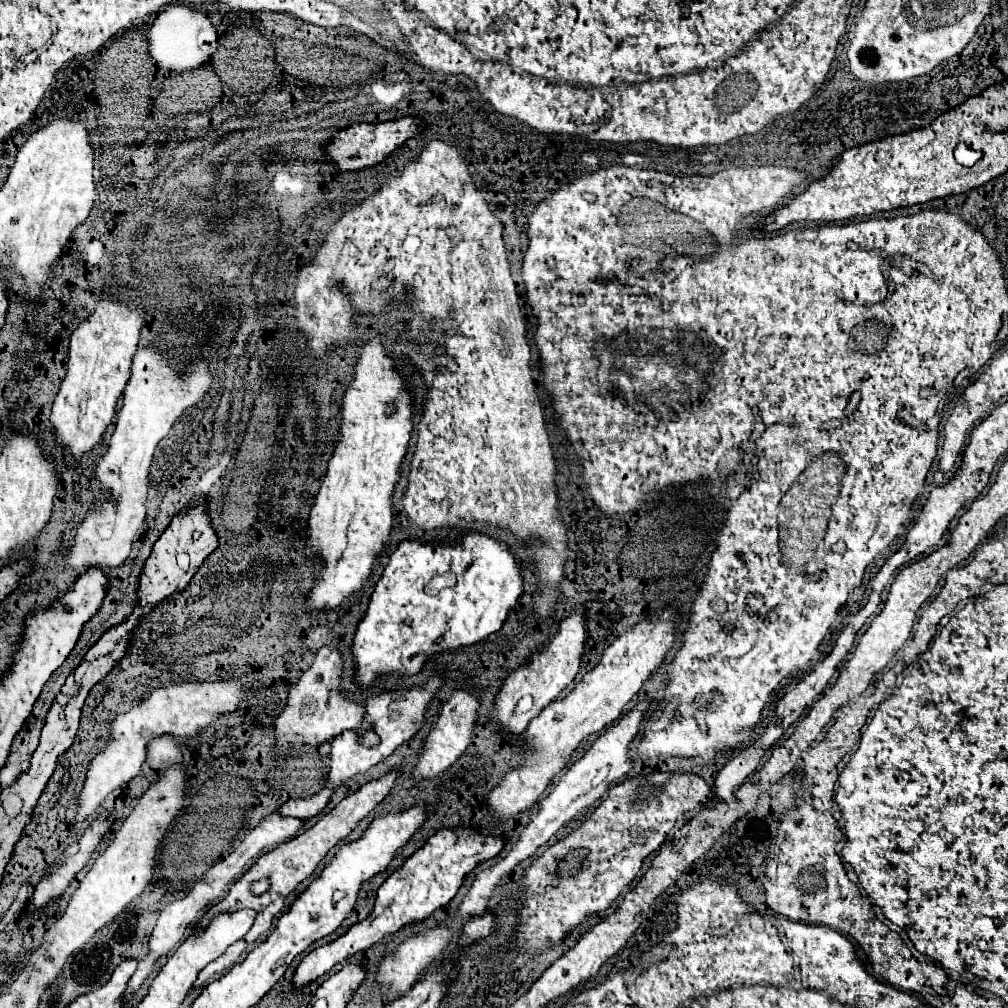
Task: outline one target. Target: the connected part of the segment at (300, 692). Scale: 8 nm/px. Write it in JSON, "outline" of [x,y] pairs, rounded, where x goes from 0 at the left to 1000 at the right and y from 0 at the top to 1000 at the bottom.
{"outline":[[[328,637],[320,641],[314,651],[311,663],[299,669],[297,677],[287,685],[287,694],[279,710],[273,714],[275,738],[273,744],[283,746],[293,740],[307,740],[316,742],[318,736],[330,734],[338,724],[350,724],[356,730],[360,740],[374,740],[376,730],[368,720],[360,720],[362,710],[362,696],[354,696],[350,692],[340,690],[338,675],[340,675],[340,653],[338,653],[338,639]]]}

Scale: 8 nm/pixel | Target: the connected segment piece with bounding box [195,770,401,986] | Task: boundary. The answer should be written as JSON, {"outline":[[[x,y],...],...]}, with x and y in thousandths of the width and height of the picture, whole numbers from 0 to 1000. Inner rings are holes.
{"outline":[[[386,764],[382,770],[364,776],[364,778],[358,780],[354,786],[346,788],[344,792],[340,792],[328,806],[320,808],[320,812],[318,812],[313,819],[309,819],[307,823],[303,823],[303,825],[297,827],[295,831],[291,831],[291,833],[287,833],[287,835],[281,835],[279,839],[275,839],[275,841],[267,843],[265,847],[261,847],[261,849],[231,877],[231,881],[229,881],[229,885],[225,887],[225,891],[221,891],[217,897],[213,897],[213,899],[205,905],[205,909],[213,907],[213,903],[223,903],[223,901],[227,901],[227,903],[251,901],[251,903],[255,905],[253,917],[251,917],[251,921],[247,923],[247,927],[245,927],[243,931],[239,931],[237,935],[229,937],[229,938],[223,942],[221,948],[217,948],[213,954],[205,956],[205,958],[199,962],[199,966],[197,966],[195,974],[193,974],[193,978],[205,974],[205,972],[207,972],[209,968],[213,968],[215,964],[219,966],[219,964],[227,962],[227,960],[235,954],[235,950],[239,948],[239,944],[245,940],[245,937],[251,937],[259,927],[263,927],[263,925],[269,921],[271,911],[273,911],[273,909],[277,907],[277,903],[281,901],[285,887],[289,887],[301,873],[305,873],[305,871],[311,867],[311,863],[314,861],[314,857],[324,849],[324,845],[326,845],[332,837],[336,837],[338,833],[342,833],[342,831],[350,825],[350,821],[352,821],[374,798],[378,798],[378,796],[382,794],[382,790],[386,790],[386,786],[390,784],[392,774],[394,774],[396,770],[398,770],[396,764]],[[257,871],[267,871],[267,873],[269,873],[269,883],[267,883],[265,887],[261,887],[259,891],[251,891],[247,879],[249,879],[249,875],[253,875],[253,873],[257,873]]]}

